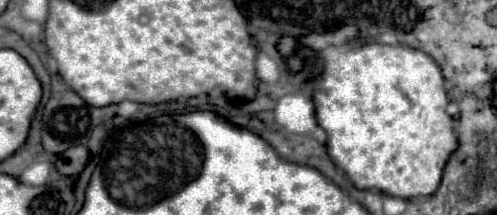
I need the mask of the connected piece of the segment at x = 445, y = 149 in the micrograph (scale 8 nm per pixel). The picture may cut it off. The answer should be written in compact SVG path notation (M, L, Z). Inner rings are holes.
M343 27L339 33L331 31L299 39L301 45L315 49L325 61L313 99L317 103L317 121L327 131L329 157L347 173L357 189L377 189L401 199L431 197L439 189L443 169L459 145L453 117L445 111L449 99L443 87L443 71L433 57L411 47L363 43L351 49L347 47L347 39L355 37L355 29Z

